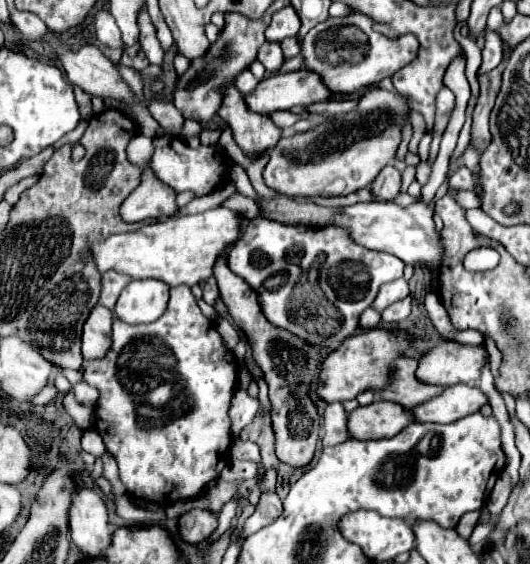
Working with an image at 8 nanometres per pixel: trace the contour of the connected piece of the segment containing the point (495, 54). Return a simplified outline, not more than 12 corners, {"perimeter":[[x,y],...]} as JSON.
{"perimeter":[[495,31],[485,37],[483,61],[477,71],[489,73],[503,59],[501,37]]}

